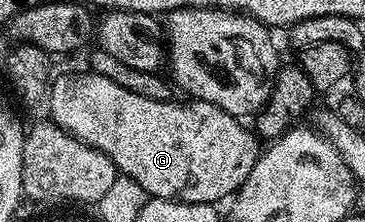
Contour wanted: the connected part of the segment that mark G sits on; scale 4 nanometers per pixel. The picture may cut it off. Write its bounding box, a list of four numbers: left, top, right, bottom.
[47,71,263,203]

